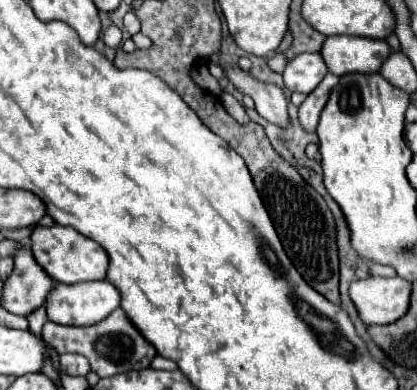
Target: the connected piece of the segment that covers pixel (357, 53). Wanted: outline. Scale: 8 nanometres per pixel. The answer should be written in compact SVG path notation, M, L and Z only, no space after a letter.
M334 35L326 38L324 50L320 54L324 62L328 62L328 70L336 76L352 72L374 74L392 54L392 46L386 40Z

